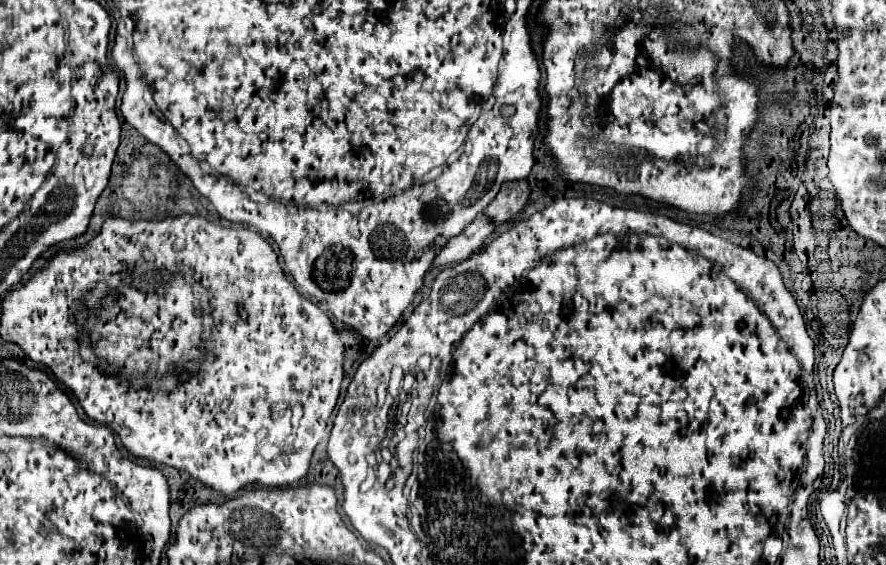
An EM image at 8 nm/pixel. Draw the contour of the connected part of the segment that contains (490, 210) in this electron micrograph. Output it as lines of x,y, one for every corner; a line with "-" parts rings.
528,180
504,182
504,186
500,188
500,194
490,202
490,206
486,206
484,214
492,218
494,224
506,222
524,208
530,194
532,194
532,186
528,184

